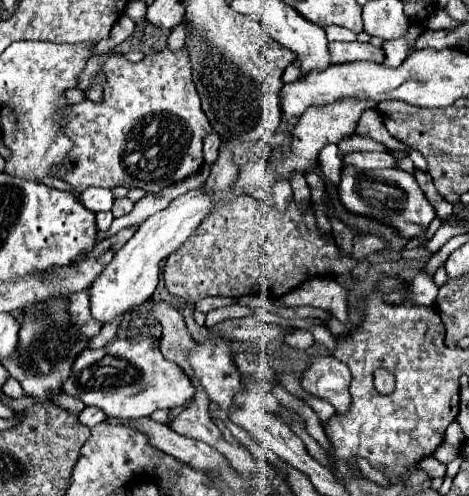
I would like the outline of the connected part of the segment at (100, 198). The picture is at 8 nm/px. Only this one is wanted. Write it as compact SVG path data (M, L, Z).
M87 188L83 194L81 194L81 204L85 208L89 208L91 212L101 212L101 210L111 210L111 204L113 204L113 196L111 196L111 190L107 188Z

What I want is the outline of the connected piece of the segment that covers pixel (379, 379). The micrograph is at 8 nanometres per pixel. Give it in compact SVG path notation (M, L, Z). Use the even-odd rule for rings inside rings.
M379 368L379 370L375 372L375 388L377 388L379 392L383 392L383 394L393 392L393 388L395 388L395 378L393 378L393 374L387 372L387 370L383 370L383 368Z

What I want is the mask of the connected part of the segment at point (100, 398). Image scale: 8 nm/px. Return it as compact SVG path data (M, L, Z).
M141 334L135 338L113 340L99 350L85 348L73 362L71 376L63 382L63 392L79 398L85 406L101 408L107 416L145 418L159 408L185 408L195 396L195 386L181 366L161 354L155 346L155 338Z

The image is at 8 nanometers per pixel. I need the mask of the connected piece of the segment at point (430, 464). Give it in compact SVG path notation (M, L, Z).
M433 456L424 458L420 462L420 468L424 470L432 480L437 477L443 478L446 473L447 465L439 462Z

